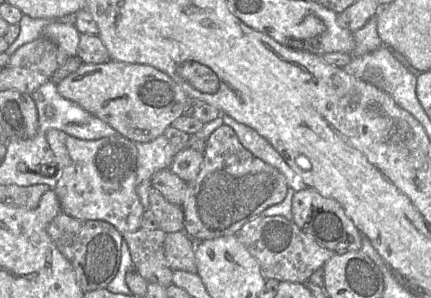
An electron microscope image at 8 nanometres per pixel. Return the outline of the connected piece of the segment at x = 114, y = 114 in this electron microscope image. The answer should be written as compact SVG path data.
M109 61L83 63L58 85L59 94L110 125L135 143L150 142L164 134L183 115L187 94L166 73L153 66Z

